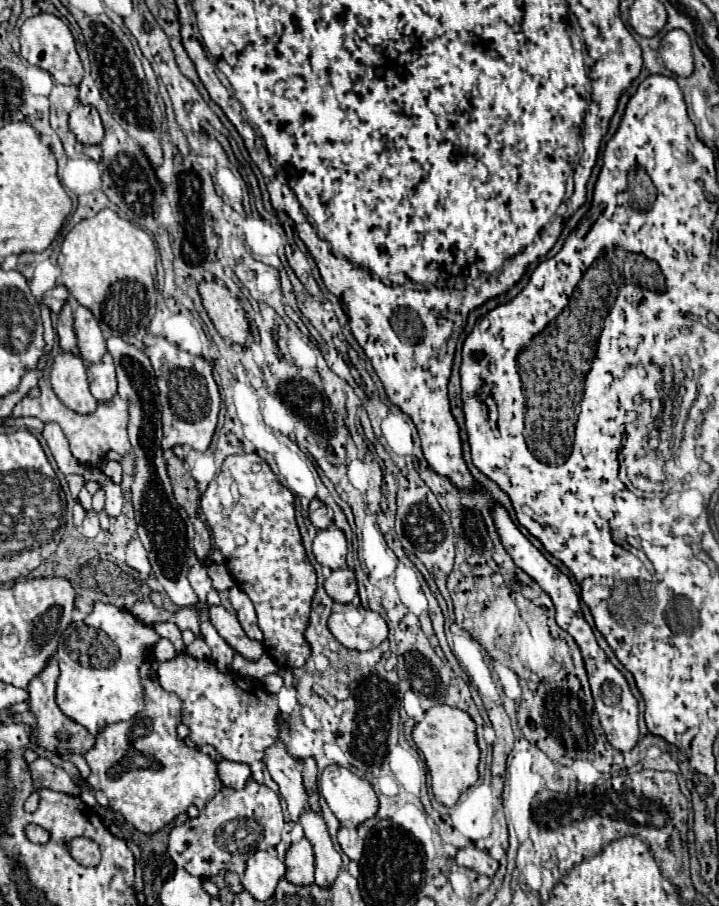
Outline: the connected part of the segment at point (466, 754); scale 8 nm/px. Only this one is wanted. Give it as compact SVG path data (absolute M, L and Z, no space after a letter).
M436 705L432 707L426 717L414 725L412 739L416 747L422 751L428 771L432 791L438 803L446 807L454 807L458 797L476 783L478 779L478 759L480 751L476 745L476 723L470 719L468 713L454 709L450 705Z

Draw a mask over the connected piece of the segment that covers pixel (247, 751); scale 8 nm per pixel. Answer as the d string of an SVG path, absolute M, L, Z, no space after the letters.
M178 653L176 659L158 665L158 681L162 689L174 691L182 699L182 721L190 727L190 739L198 747L212 745L224 759L248 765L260 761L264 751L288 731L288 715L282 715L284 725L276 723L276 695L268 693L260 681L220 673L212 659L198 661L188 653Z

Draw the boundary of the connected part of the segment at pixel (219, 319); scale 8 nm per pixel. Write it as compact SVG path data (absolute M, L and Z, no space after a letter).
M202 281L198 285L202 305L226 343L244 345L248 339L248 323L240 299L234 297L222 281Z

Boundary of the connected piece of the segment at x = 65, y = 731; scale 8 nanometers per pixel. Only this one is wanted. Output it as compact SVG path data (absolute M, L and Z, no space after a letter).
M54 657L48 659L48 665L30 681L28 685L28 693L30 693L30 711L36 715L38 719L38 731L40 731L40 745L46 747L48 751L52 753L58 753L58 751L76 751L76 753L86 753L94 743L96 739L82 727L78 725L76 721L68 719L56 705L54 701L54 689L56 689L56 679L58 679L58 663Z

